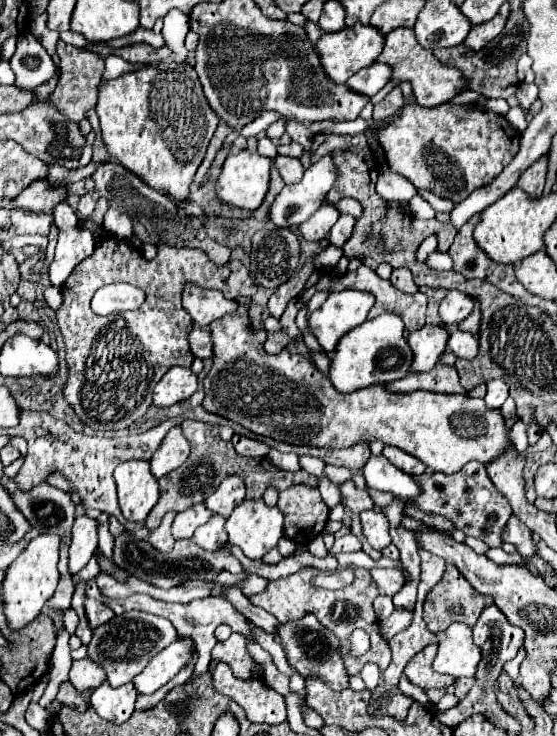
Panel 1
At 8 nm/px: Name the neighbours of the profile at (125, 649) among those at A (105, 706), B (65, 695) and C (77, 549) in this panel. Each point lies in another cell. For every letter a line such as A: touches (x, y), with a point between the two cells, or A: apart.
A: touches (118, 686)
B: apart
C: apart

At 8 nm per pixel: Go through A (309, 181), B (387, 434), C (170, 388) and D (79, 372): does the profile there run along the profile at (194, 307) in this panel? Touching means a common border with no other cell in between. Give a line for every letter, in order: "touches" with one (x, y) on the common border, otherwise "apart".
A: apart
B: touches (225, 315)
C: apart
D: touches (201, 288)

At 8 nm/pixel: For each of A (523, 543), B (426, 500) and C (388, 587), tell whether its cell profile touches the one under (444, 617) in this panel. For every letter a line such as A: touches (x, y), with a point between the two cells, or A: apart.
A: apart
B: apart
C: apart

